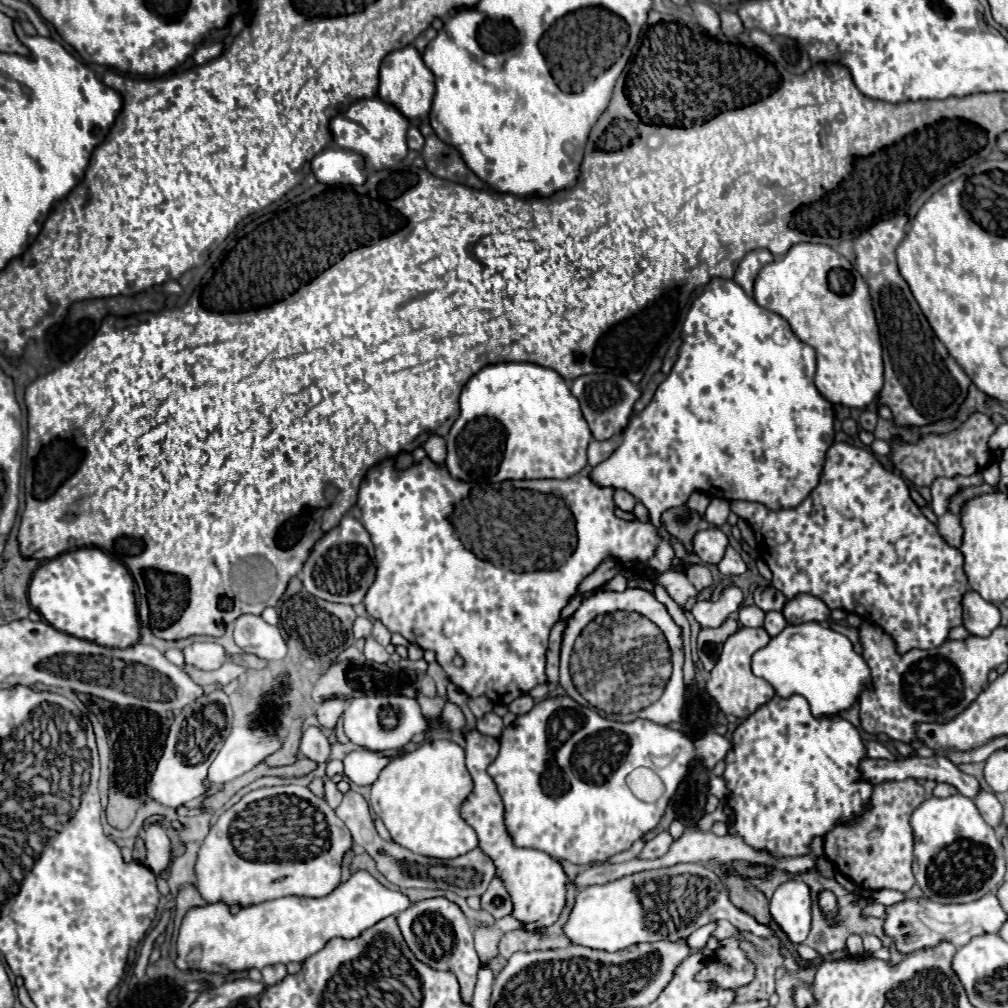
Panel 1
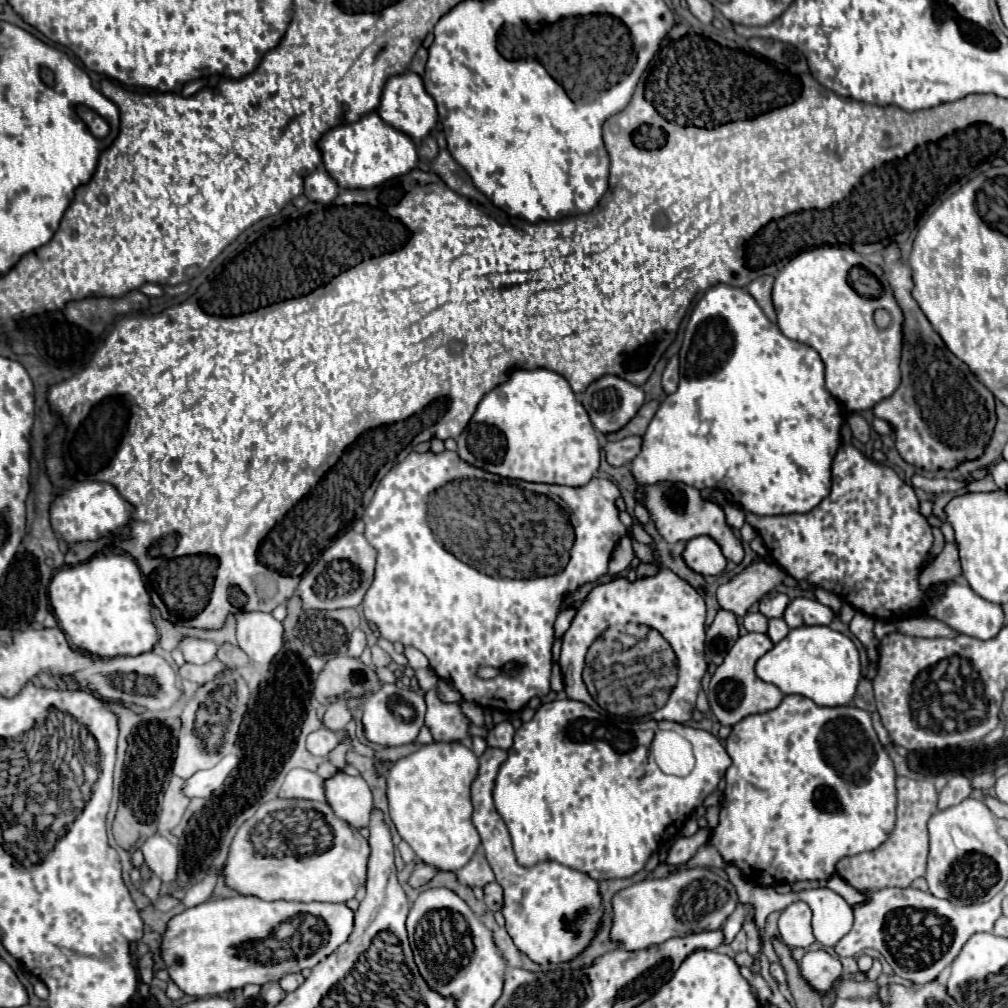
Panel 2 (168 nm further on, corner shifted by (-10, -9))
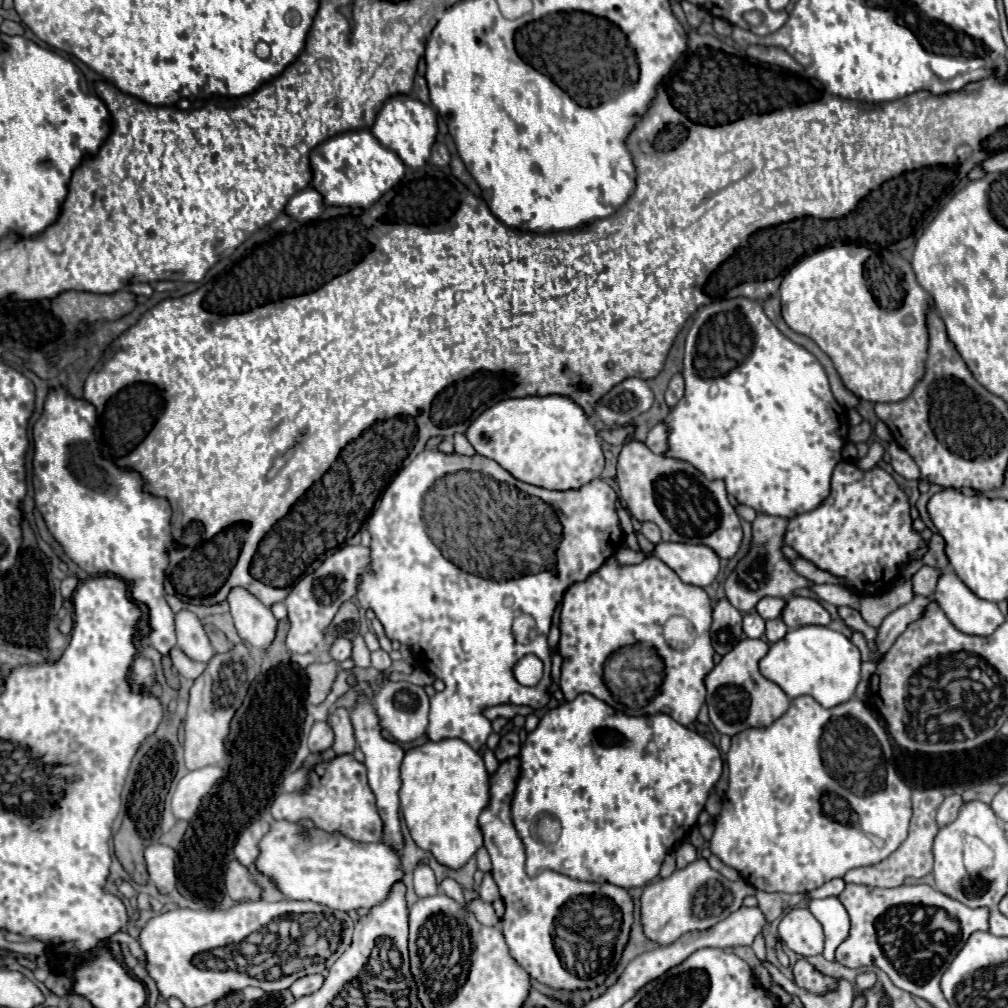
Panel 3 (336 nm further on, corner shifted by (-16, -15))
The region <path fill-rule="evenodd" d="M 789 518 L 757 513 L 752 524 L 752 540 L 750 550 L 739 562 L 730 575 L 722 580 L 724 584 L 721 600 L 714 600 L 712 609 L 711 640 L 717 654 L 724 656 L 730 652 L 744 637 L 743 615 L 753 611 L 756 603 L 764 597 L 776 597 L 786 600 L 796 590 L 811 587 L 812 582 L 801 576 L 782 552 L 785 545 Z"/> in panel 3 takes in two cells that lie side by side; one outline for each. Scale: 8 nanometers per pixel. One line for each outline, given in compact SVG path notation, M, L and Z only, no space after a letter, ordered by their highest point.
M762 512L757 513L752 524L752 540L750 550L739 562L730 575L722 580L724 584L724 597L728 598L730 604L739 612L745 614L753 611L756 603L764 597L776 597L786 600L796 590L811 587L812 582L801 576L794 568L788 558L782 552L785 545L785 534L787 532L789 518L771 516Z
M728 598L714 600L712 609L711 640L717 654L724 656L744 637L743 613L734 608Z

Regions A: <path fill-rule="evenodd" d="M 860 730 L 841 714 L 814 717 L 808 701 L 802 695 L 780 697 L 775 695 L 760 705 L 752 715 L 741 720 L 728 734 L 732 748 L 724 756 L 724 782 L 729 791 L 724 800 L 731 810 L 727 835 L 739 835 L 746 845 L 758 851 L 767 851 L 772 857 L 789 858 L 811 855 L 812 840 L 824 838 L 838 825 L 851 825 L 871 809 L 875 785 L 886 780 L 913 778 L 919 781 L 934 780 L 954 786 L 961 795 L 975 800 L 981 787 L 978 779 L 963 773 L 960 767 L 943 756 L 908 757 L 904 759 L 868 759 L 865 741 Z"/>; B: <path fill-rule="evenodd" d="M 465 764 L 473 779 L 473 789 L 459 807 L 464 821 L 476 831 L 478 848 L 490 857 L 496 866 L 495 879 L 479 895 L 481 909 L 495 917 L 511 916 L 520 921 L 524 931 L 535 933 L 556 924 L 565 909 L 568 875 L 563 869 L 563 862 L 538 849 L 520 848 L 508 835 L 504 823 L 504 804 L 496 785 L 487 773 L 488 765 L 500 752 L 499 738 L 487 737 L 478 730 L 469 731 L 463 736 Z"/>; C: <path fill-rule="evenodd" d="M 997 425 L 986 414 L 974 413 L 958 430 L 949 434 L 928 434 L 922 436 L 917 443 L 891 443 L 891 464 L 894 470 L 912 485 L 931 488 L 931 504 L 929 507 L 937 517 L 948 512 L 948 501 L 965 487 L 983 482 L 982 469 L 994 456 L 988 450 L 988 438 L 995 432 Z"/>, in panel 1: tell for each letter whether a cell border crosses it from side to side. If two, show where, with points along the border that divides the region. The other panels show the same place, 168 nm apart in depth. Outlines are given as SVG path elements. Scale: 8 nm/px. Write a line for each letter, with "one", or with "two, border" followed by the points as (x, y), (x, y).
A: two, border (867, 758), (860, 763), (859, 770), (861, 775), (874, 785)
B: two, border (495, 878), (502, 883), (510, 897), (511, 915)
C: two, border (980, 473), (973, 472), (966, 475), (939, 476), (931, 484), (931, 487)

